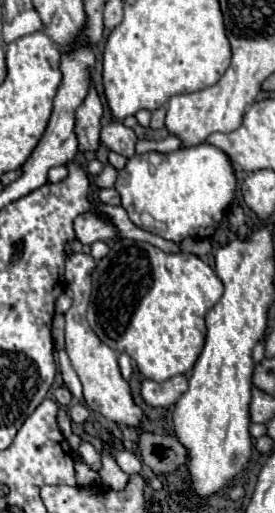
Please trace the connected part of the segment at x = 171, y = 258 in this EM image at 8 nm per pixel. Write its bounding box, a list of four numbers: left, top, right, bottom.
[88,239,222,383]

